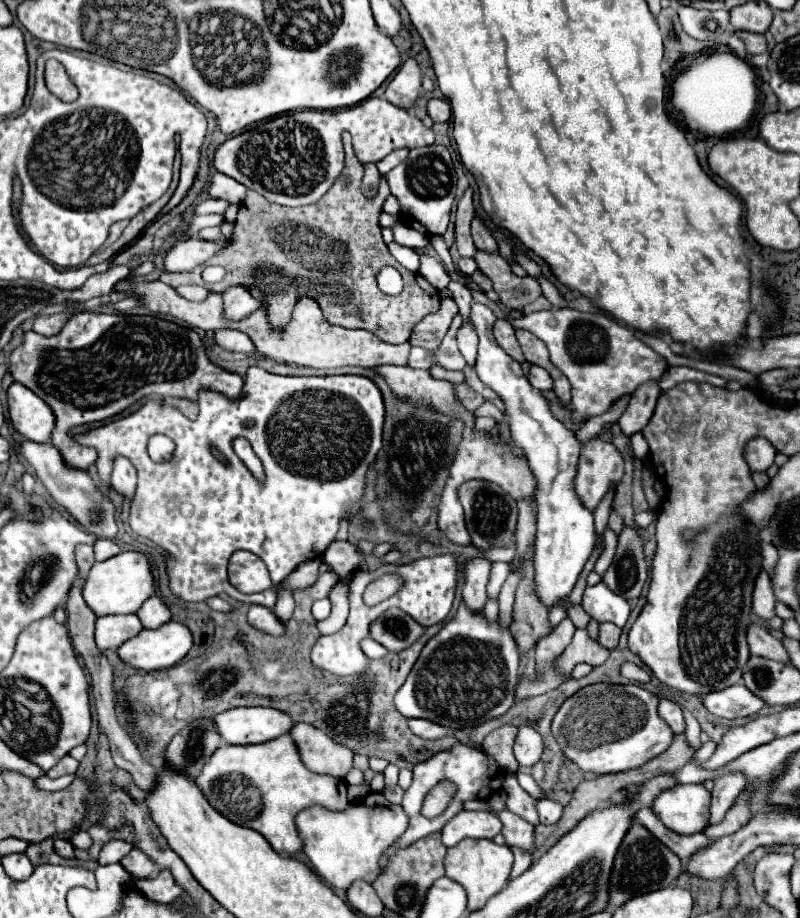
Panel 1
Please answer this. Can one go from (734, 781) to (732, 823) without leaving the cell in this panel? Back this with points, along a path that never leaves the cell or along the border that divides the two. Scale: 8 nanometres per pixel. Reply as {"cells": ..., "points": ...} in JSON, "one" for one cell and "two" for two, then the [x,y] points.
{"cells":"two","points":[[707,826],[713,827],[720,824],[724,820],[729,808],[734,806],[736,799],[742,794],[742,791],[748,788]]}

